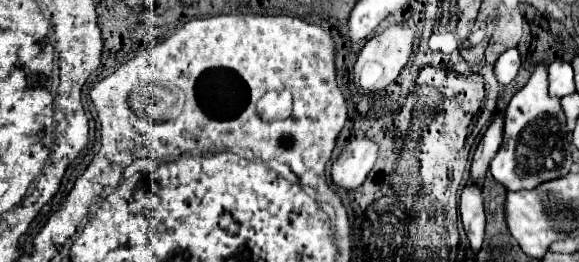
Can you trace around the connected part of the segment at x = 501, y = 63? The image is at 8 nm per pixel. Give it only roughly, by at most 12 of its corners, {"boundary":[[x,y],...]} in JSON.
{"boundary":[[516,48],[506,52],[494,64],[496,80],[510,84],[520,70]]}

